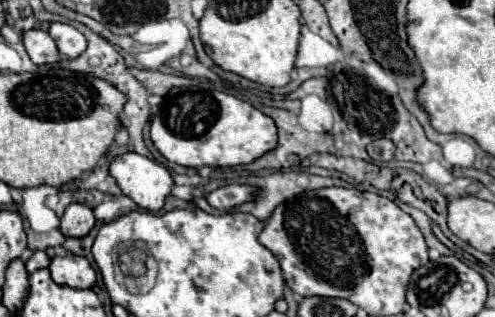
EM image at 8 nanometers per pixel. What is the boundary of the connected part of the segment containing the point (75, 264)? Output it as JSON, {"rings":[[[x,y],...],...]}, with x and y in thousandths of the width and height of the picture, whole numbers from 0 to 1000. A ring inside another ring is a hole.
{"rings":[[[109,811],[97,849],[117,899],[149,912],[186,912],[194,899],[194,855],[174,811]]]}

